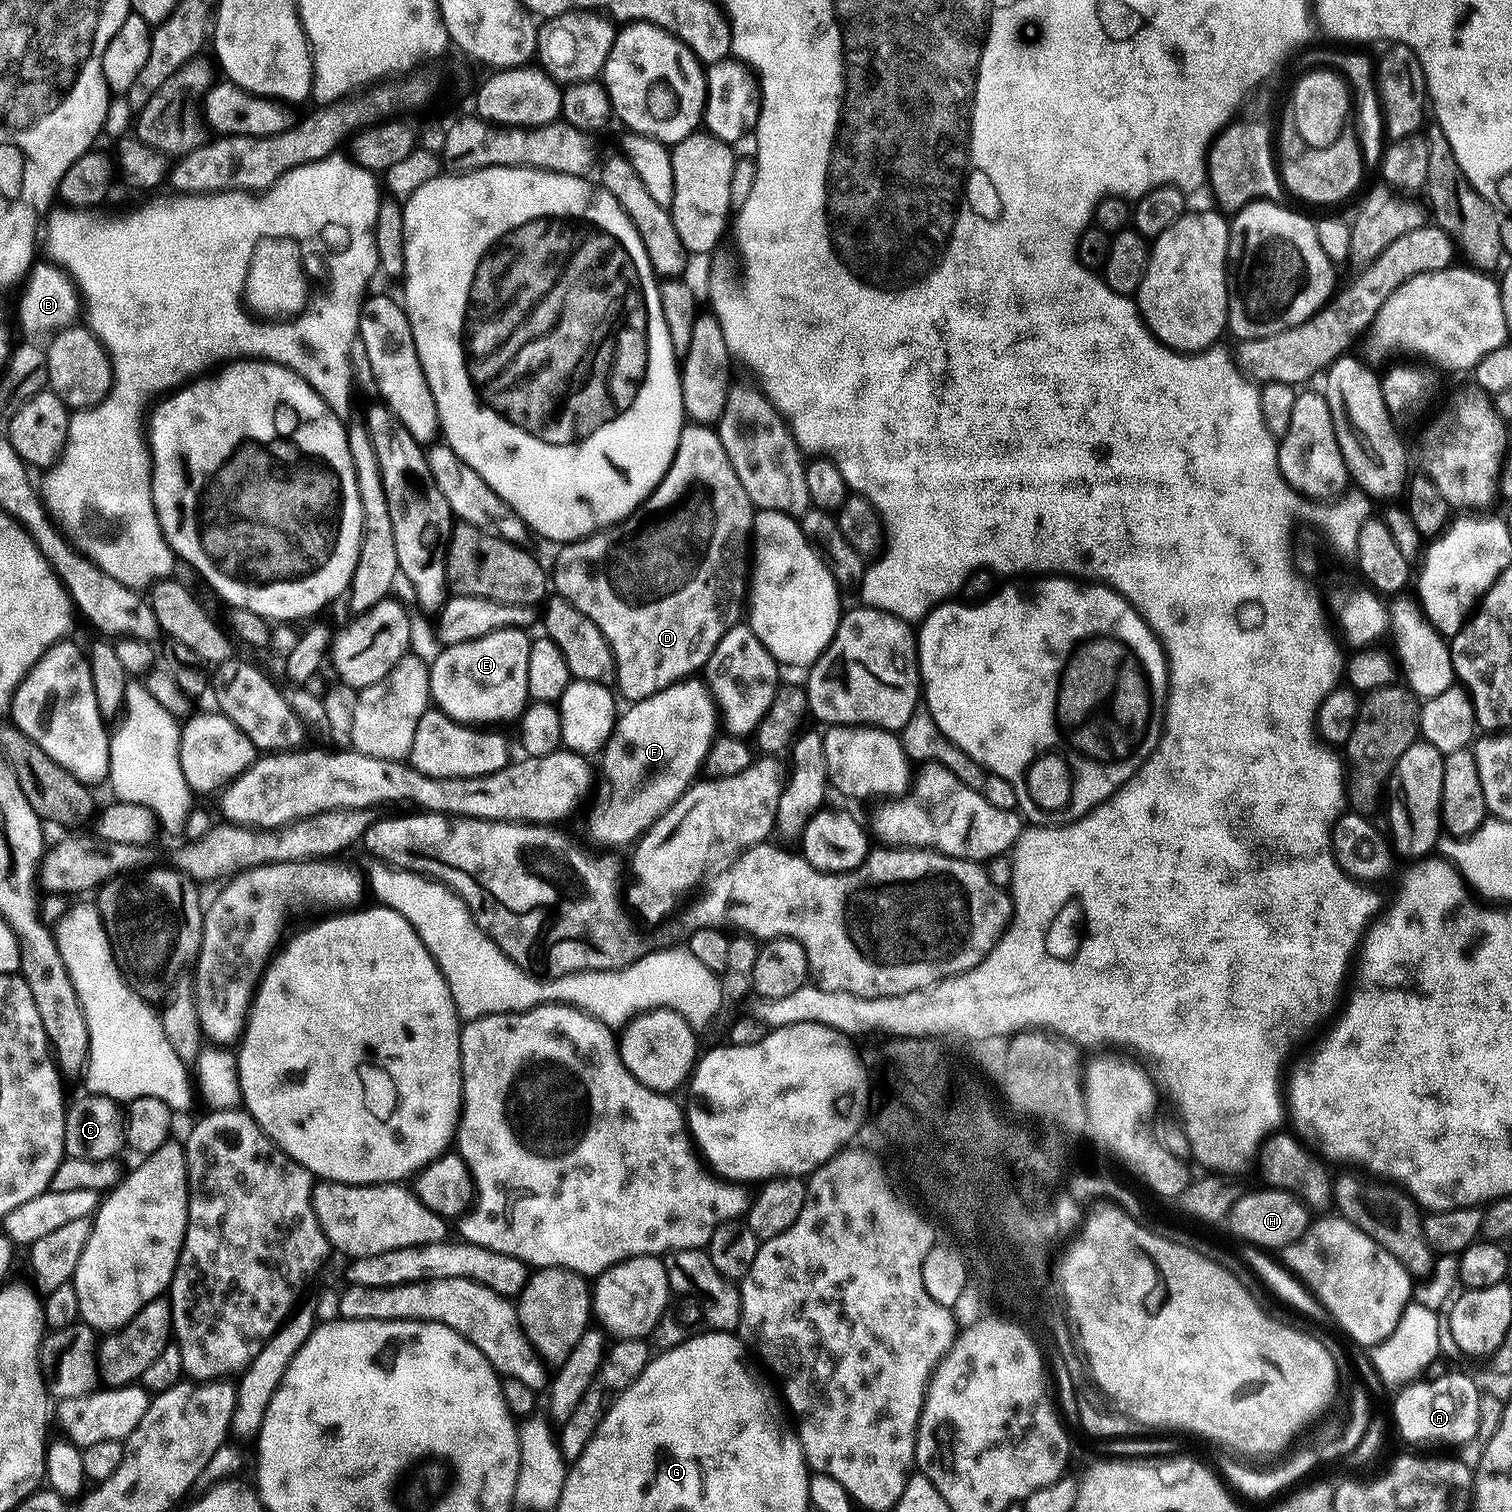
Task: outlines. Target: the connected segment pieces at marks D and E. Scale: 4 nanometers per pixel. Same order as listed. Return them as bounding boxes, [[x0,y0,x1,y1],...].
[[550,422,754,702],[428,628,532,726]]

